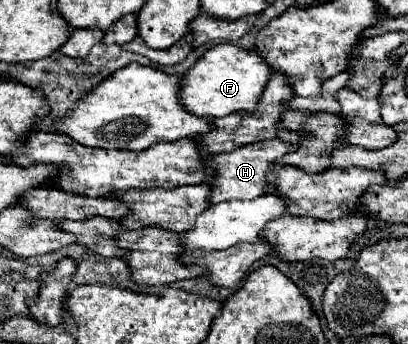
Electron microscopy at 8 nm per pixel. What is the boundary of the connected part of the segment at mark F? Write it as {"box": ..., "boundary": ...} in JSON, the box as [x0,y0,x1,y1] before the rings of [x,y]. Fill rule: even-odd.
{"box":[180,43,274,117],"boundary":[[[218,43],[204,53],[204,57],[184,73],[180,99],[186,109],[200,117],[226,117],[236,111],[256,111],[260,95],[274,71],[256,49],[240,49],[232,43]]]}

